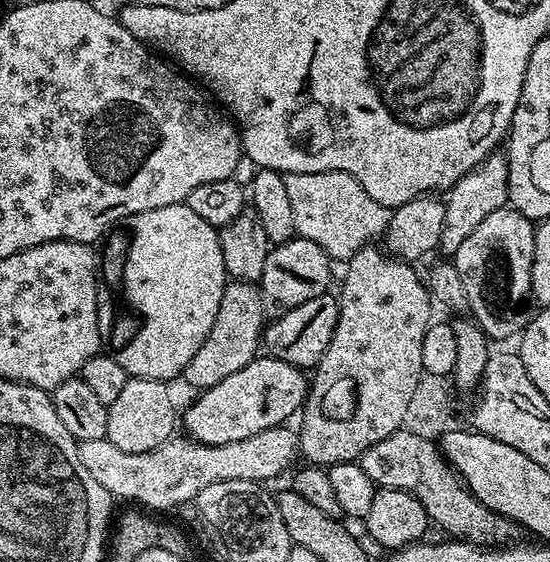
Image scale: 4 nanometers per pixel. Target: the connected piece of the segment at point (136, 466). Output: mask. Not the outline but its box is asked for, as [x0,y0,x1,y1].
[77,427,298,509]

